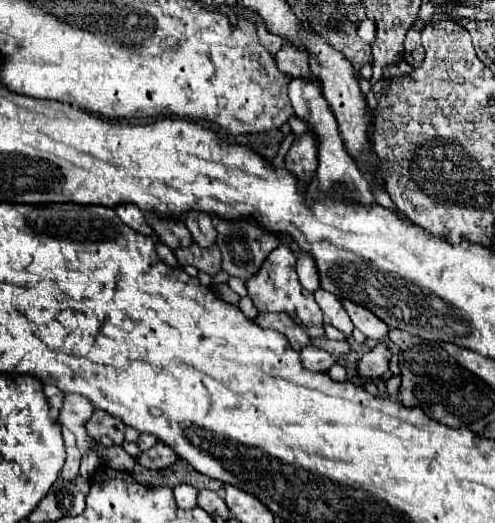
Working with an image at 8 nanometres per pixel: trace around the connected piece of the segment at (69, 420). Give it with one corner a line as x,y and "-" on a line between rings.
68,394
64,400
64,408
60,410
58,422
66,426
76,436
76,446
82,452
88,452
94,446
94,440
86,432
86,422
94,414
94,404
80,396
80,394

